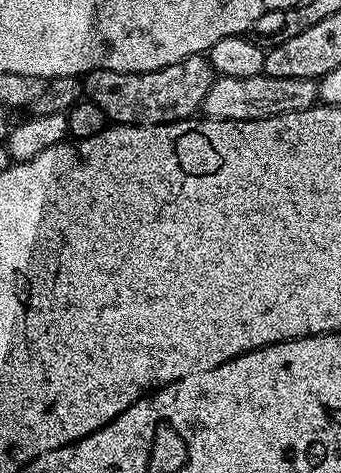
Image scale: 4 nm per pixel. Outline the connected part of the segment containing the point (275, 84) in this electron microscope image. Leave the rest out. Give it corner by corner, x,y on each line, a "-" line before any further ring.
264,74
251,78
217,76
203,98
200,111
211,120
258,120
302,112
318,103
317,86
318,81
307,78
271,78

